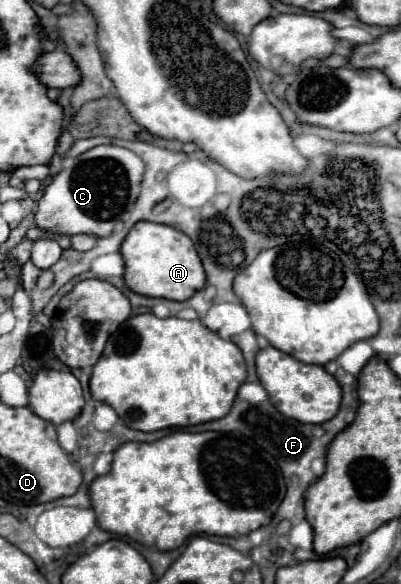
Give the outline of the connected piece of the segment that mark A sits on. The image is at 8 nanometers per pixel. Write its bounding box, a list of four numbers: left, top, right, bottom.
[121,222,205,300]

